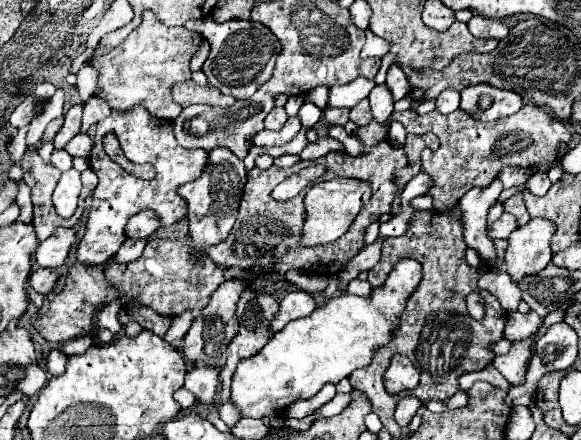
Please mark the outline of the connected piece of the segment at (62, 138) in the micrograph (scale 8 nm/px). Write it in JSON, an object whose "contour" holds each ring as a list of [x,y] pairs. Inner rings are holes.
{"contour":[[[81,104],[69,108],[69,112],[65,114],[65,124],[63,124],[63,128],[61,128],[61,130],[57,132],[57,136],[53,138],[57,150],[61,150],[73,136],[77,136],[79,126],[81,126],[81,114],[83,114],[83,106],[81,106]]]}

